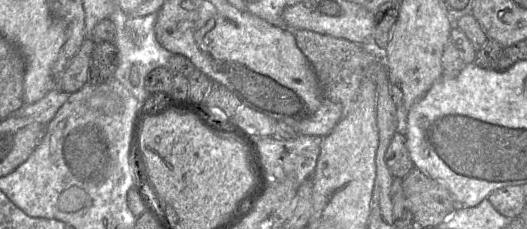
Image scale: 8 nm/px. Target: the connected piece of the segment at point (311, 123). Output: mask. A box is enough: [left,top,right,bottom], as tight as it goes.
[296,100,342,137]

